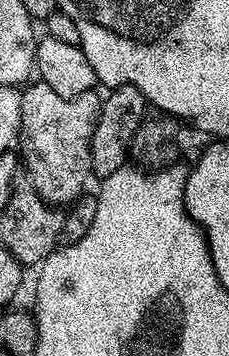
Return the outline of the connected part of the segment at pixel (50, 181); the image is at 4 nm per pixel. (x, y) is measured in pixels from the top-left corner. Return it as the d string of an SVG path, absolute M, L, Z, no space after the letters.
M32 81L23 88L22 97L22 129L20 130L20 142L18 155L22 160L22 167L28 170L27 182L38 192L44 202L49 205L72 205L81 198L80 190L84 182L90 179L92 170L92 134L94 125L100 116L102 95L99 90L93 89L86 93L78 93L78 97L61 97L54 93L50 85L39 81Z

